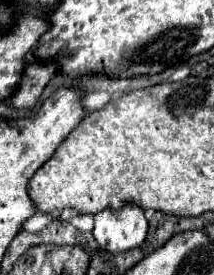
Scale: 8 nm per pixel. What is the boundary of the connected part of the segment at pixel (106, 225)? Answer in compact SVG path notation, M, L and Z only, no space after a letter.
M125 206L121 210L103 210L95 216L93 236L109 254L127 252L143 244L147 236L147 218L141 208Z

